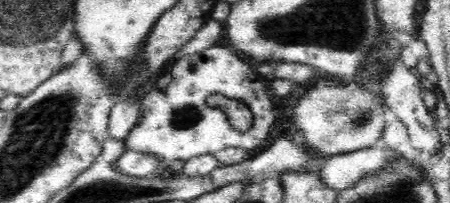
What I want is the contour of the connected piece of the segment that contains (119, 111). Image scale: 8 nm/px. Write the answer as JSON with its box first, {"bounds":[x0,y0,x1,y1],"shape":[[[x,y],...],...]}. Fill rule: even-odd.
{"bounds":[108,97,140,142],"shape":[[[135,97],[117,102],[109,112],[108,135],[121,142],[131,133],[139,119],[140,102]]]}

